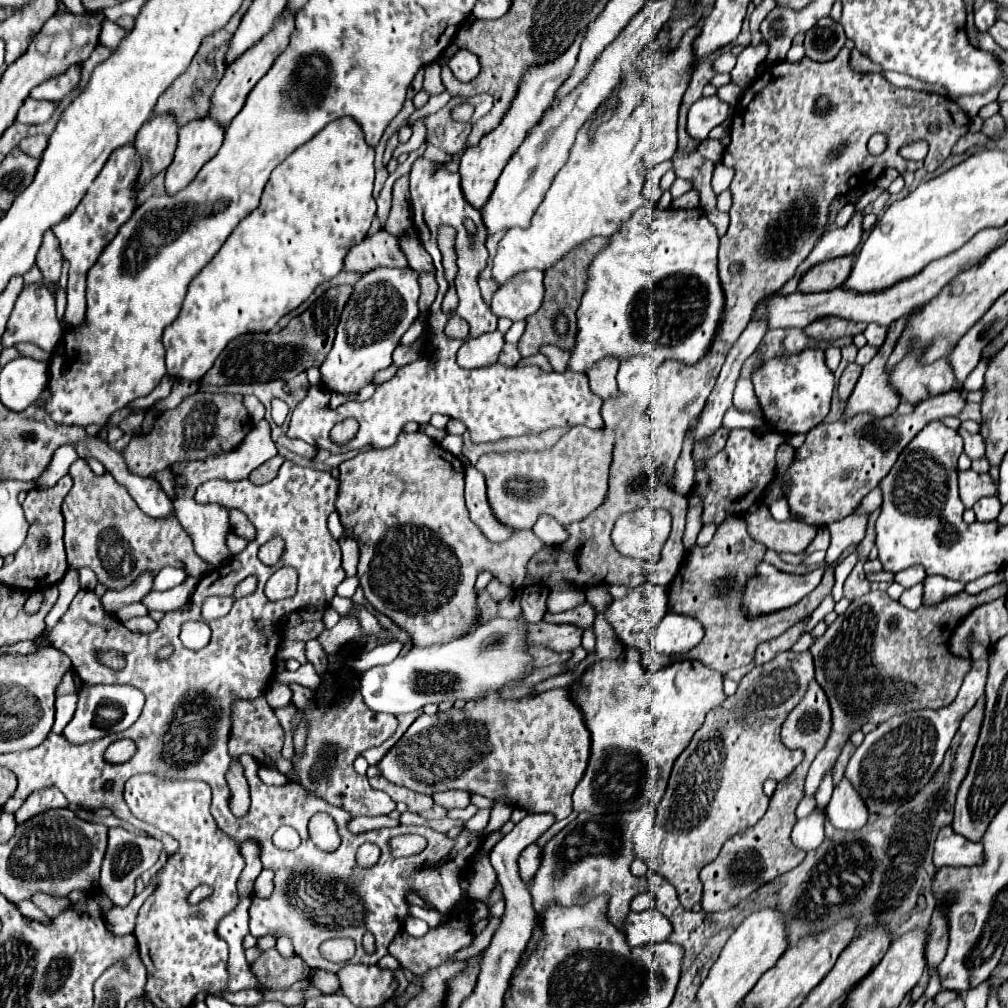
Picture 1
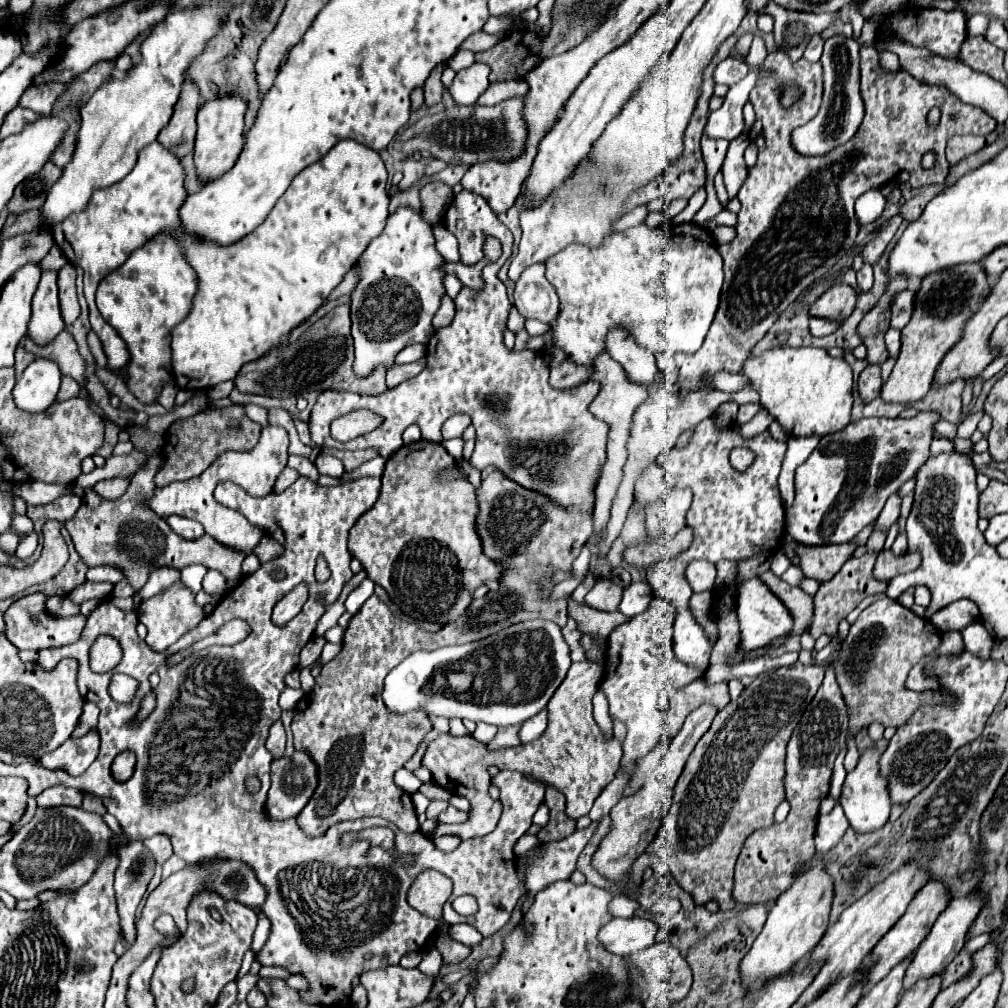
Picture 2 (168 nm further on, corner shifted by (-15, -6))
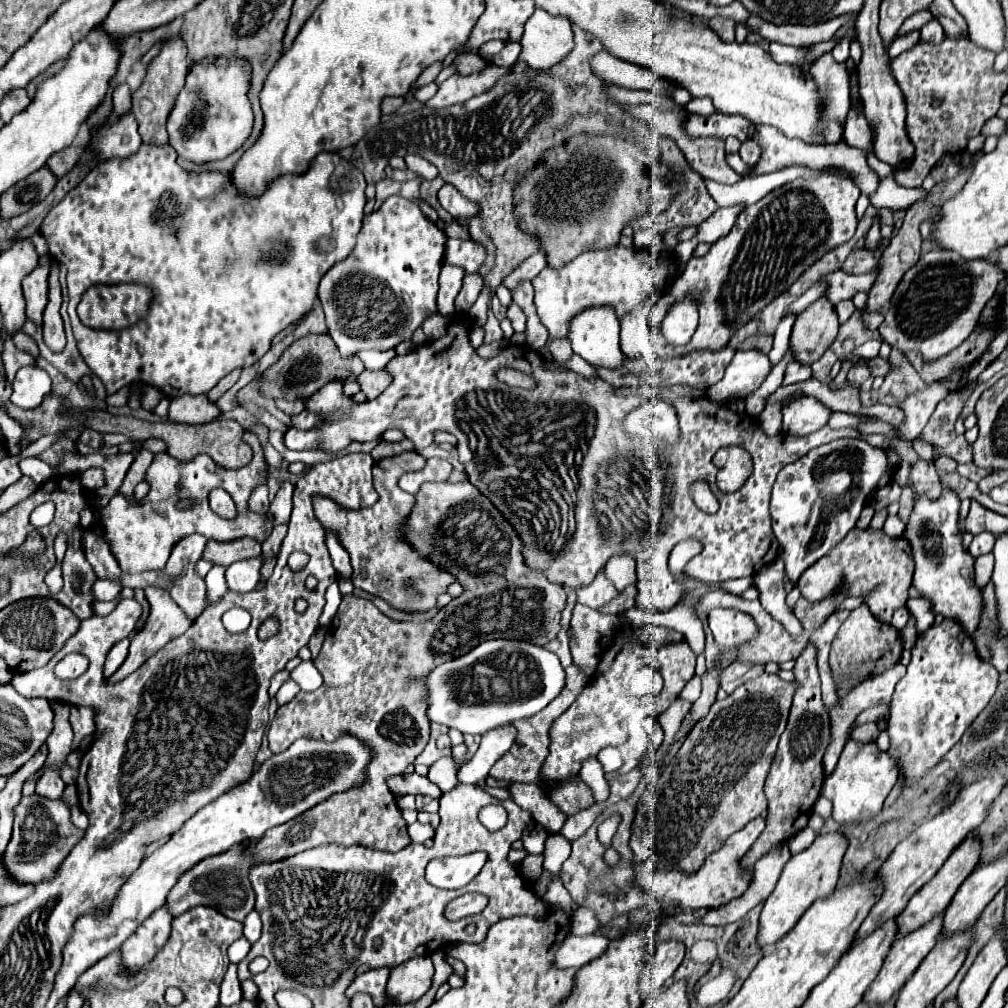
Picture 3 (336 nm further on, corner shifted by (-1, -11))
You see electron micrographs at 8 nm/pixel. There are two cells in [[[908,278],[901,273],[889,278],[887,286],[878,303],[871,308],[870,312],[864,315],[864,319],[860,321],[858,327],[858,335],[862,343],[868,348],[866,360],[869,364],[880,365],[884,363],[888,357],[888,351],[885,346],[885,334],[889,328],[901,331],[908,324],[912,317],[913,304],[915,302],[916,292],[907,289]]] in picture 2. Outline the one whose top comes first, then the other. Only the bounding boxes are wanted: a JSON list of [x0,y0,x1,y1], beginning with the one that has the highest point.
[[858,273,908,365],[891,290,916,331]]

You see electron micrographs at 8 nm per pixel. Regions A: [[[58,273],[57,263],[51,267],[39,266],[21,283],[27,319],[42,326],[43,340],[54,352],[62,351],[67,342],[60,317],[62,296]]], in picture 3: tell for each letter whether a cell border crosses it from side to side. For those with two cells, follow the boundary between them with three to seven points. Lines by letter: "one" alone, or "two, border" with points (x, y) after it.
A: two, border (50, 267), (47, 276), (47, 302), (43, 308), (41, 325)

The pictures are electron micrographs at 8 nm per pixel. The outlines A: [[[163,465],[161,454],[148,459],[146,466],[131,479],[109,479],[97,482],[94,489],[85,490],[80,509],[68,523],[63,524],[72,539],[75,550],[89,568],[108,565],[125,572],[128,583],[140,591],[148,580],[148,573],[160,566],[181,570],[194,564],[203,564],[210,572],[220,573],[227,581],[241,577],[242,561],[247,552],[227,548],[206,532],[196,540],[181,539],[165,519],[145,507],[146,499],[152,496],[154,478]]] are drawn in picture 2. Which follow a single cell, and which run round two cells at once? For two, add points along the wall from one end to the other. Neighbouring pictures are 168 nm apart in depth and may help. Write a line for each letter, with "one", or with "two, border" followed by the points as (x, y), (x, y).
A: two, border (130, 479), (127, 488), (116, 499), (106, 499), (92, 490)

